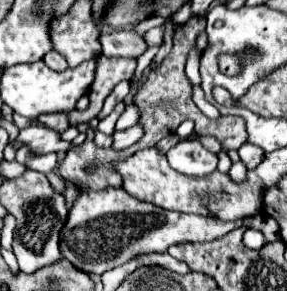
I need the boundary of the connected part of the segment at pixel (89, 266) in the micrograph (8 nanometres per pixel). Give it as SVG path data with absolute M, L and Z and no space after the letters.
M122 187L104 189L104 191L80 191L74 207L68 213L68 221L60 231L60 251L78 269L92 275L94 273L102 275L104 271L118 267L136 255L164 253L170 245L176 243L214 241L238 227L260 229L260 225L254 223L254 217L220 223L220 221L208 221L200 215L166 211L162 207L126 195Z

